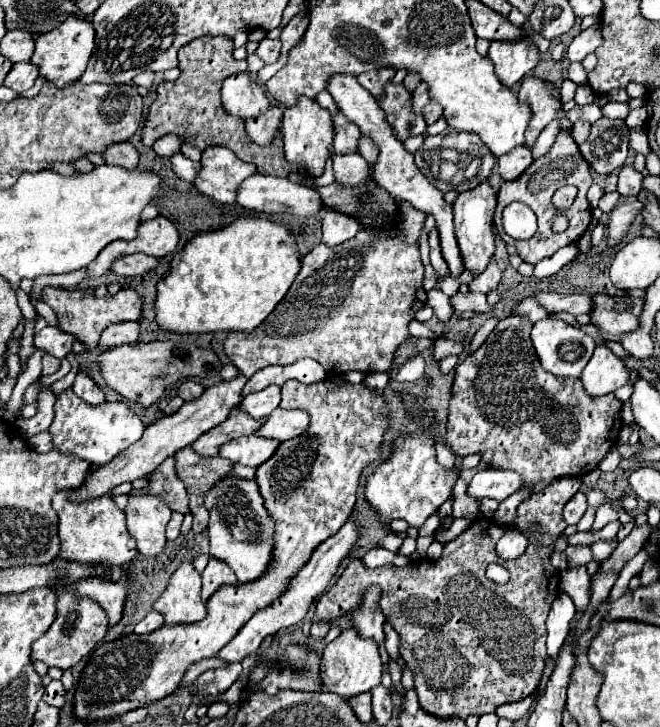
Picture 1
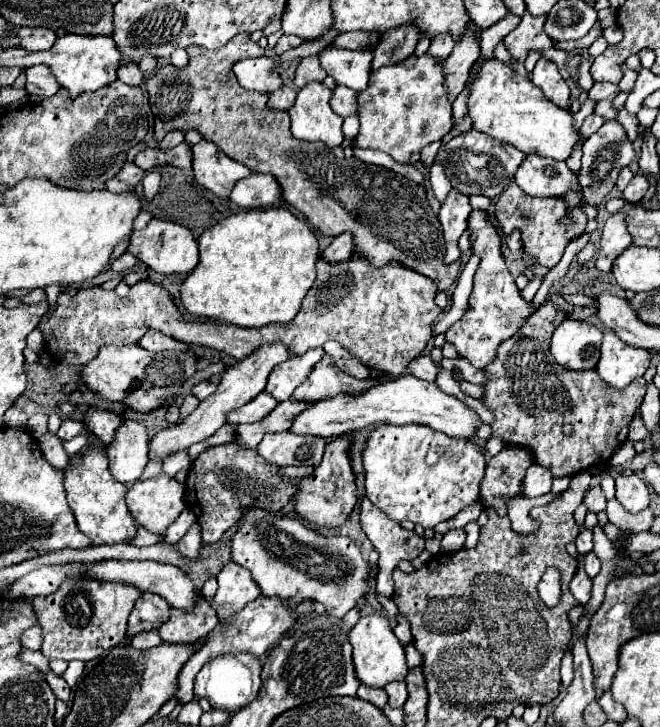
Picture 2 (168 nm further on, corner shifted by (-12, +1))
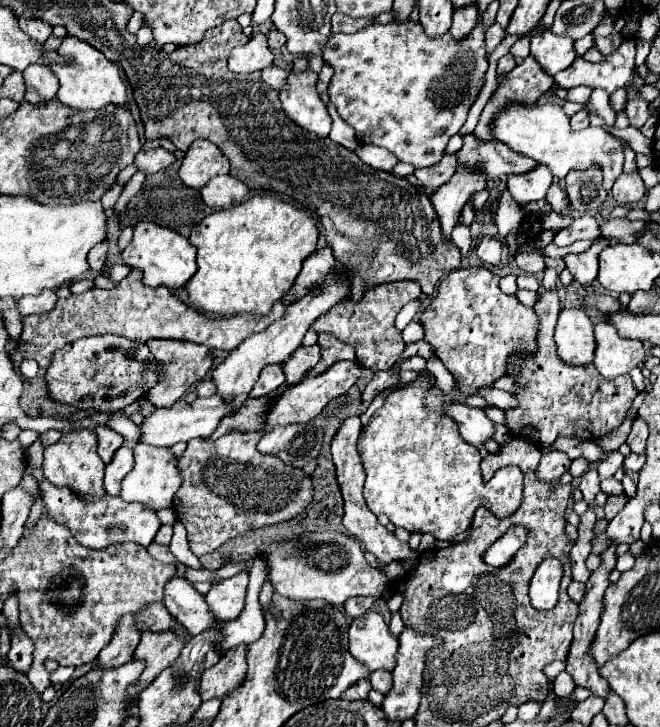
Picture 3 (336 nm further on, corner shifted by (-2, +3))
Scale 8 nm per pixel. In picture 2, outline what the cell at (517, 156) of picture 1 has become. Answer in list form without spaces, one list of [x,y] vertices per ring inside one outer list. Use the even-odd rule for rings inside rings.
[[[528,155],[514,179],[518,187],[532,197],[560,197],[568,189],[580,191],[576,175],[564,161],[546,159],[540,155]]]

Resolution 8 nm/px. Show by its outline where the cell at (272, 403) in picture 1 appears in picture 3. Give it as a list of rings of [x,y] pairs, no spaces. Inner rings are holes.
[[[212,395],[208,399],[198,397],[192,405],[186,403],[184,399],[180,399],[172,407],[156,409],[156,413],[146,417],[146,421],[140,429],[142,431],[142,441],[150,443],[150,445],[158,445],[158,447],[172,447],[178,441],[188,443],[190,439],[196,439],[196,437],[210,437],[216,431],[222,417],[226,417],[228,413],[238,411],[246,403],[246,399],[248,399],[248,395],[236,395],[230,403],[226,403],[226,401],[222,401],[222,397]]]

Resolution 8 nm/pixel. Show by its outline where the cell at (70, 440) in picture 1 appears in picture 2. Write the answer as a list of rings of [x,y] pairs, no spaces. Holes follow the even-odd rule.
[[[124,421],[122,427],[116,433],[114,443],[108,447],[108,459],[110,459],[110,473],[114,479],[118,479],[120,483],[134,483],[140,479],[146,463],[148,463],[148,435],[146,435],[146,427],[138,421]]]

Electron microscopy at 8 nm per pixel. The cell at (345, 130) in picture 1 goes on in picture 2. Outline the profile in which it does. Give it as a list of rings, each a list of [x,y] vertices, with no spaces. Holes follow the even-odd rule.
[[[336,85],[334,93],[332,93],[332,99],[330,99],[330,107],[340,117],[348,117],[348,115],[356,113],[356,91],[352,91],[350,87]]]

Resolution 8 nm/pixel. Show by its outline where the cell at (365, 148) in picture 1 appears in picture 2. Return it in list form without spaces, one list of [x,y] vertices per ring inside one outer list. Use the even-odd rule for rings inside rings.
[[[428,53],[410,55],[400,63],[370,71],[368,87],[356,93],[356,101],[360,133],[354,145],[384,151],[398,163],[408,163],[412,153],[420,153],[422,147],[440,141],[454,125],[448,91],[444,91],[442,63],[436,63]]]

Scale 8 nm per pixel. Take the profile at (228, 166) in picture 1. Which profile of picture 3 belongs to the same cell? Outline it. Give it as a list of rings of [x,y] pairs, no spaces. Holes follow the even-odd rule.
[[[206,139],[194,141],[180,165],[180,179],[192,189],[202,189],[212,177],[228,173],[228,159],[218,151],[218,147]]]

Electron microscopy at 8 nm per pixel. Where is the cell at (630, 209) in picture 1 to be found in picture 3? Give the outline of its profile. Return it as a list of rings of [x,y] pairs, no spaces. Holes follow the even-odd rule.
[[[600,235],[598,239],[594,239],[594,243],[592,243],[592,247],[588,251],[564,257],[566,267],[572,271],[572,275],[574,275],[574,279],[578,283],[588,285],[590,281],[596,279],[596,275],[598,275],[598,255],[608,245],[610,245],[610,239]]]

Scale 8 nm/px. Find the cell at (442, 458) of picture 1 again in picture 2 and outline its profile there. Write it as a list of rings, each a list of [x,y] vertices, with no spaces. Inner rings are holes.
[[[402,375],[398,379],[384,381],[376,387],[364,391],[364,395],[336,395],[332,399],[316,401],[304,413],[294,419],[292,433],[298,435],[318,435],[318,437],[336,437],[344,433],[356,433],[368,425],[390,423],[390,425],[406,425],[420,423],[428,425],[436,431],[442,431],[450,437],[474,437],[476,429],[482,425],[480,417],[468,409],[454,395],[444,393],[434,381],[422,381],[412,375]]]

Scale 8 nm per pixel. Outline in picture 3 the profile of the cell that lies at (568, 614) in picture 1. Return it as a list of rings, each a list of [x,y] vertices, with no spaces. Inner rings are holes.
[[[566,671],[558,673],[556,679],[554,679],[554,683],[552,683],[552,691],[554,691],[556,695],[564,697],[564,695],[572,693],[572,689],[574,689],[574,681],[572,681],[572,677],[570,677]]]

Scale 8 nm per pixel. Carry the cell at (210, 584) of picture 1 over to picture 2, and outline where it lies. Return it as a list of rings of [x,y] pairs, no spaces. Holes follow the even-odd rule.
[[[228,563],[218,575],[218,591],[212,597],[210,605],[216,611],[218,619],[228,619],[236,611],[242,611],[246,603],[260,595],[260,587],[252,579],[252,573],[240,567],[238,563]]]

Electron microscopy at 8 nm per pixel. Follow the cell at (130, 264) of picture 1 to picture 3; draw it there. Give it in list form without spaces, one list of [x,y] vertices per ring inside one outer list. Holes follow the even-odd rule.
[[[102,241],[102,245],[96,245],[92,251],[90,251],[90,269],[94,271],[102,271],[106,267],[106,257],[108,257],[108,241]]]

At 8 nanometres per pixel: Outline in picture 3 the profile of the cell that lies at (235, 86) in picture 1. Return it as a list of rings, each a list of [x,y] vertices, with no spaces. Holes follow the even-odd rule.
[[[258,33],[244,47],[238,47],[228,57],[228,67],[234,73],[254,73],[274,65],[274,53],[266,45],[266,35]]]

